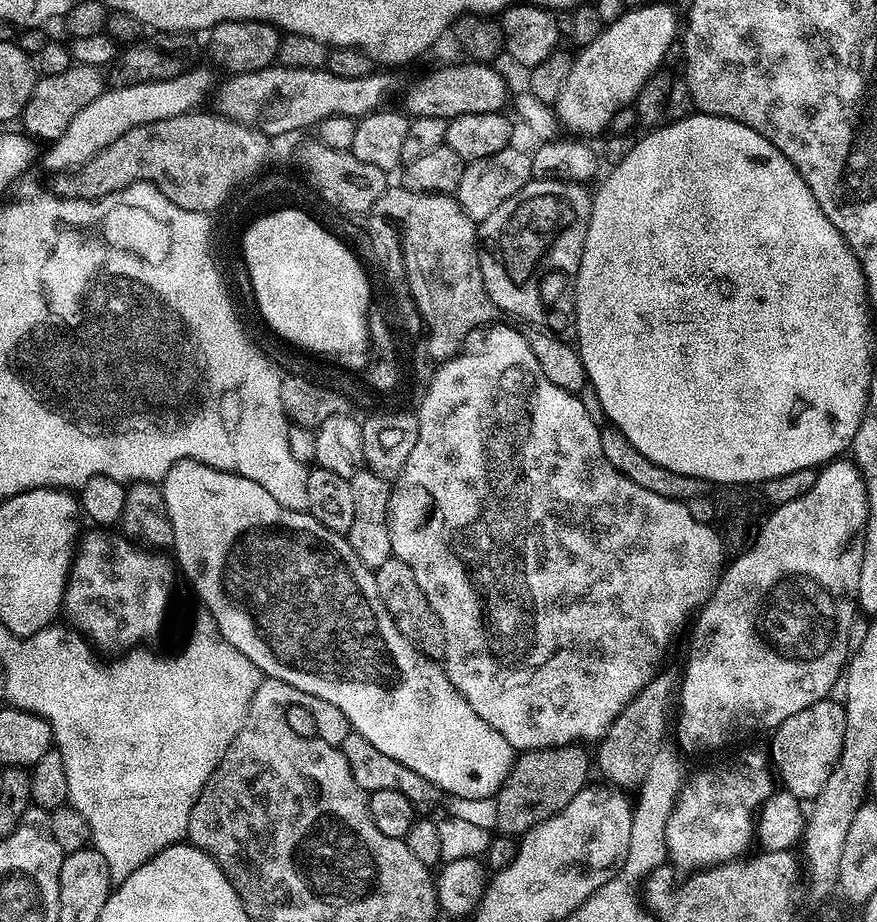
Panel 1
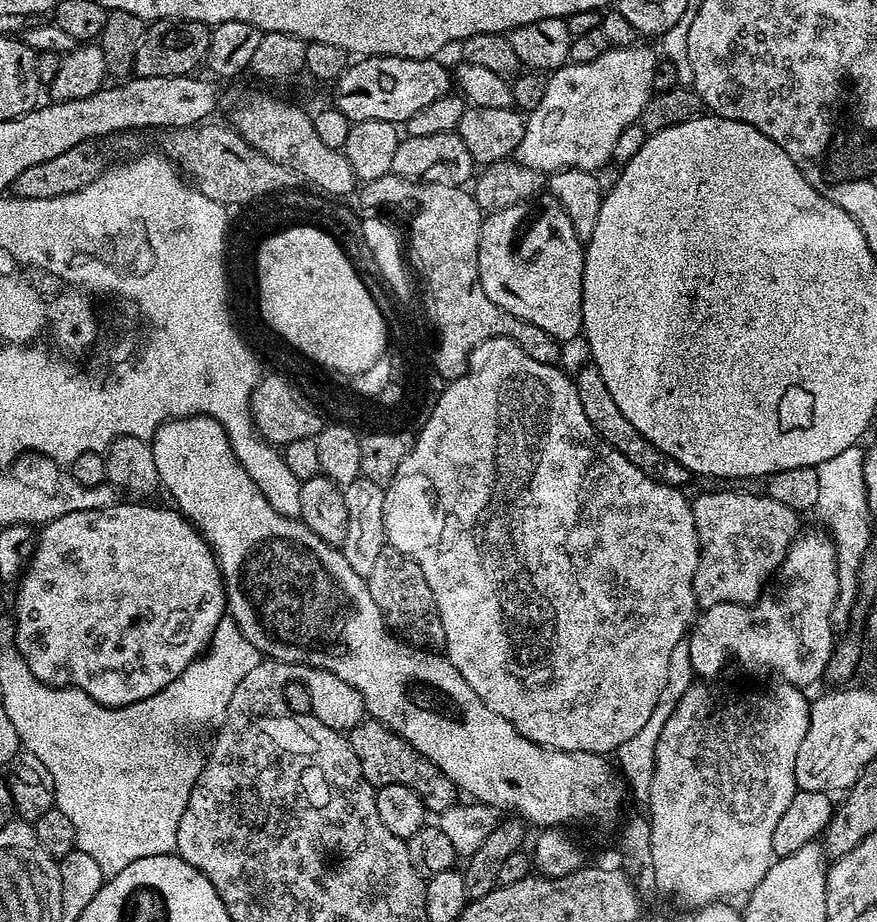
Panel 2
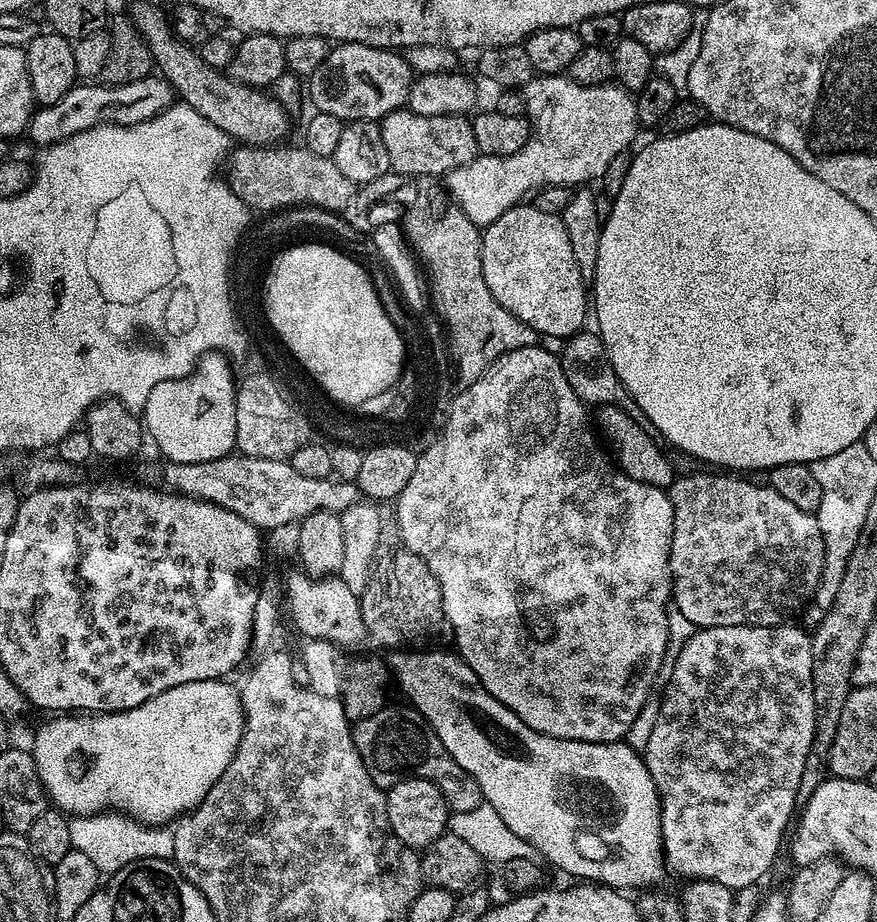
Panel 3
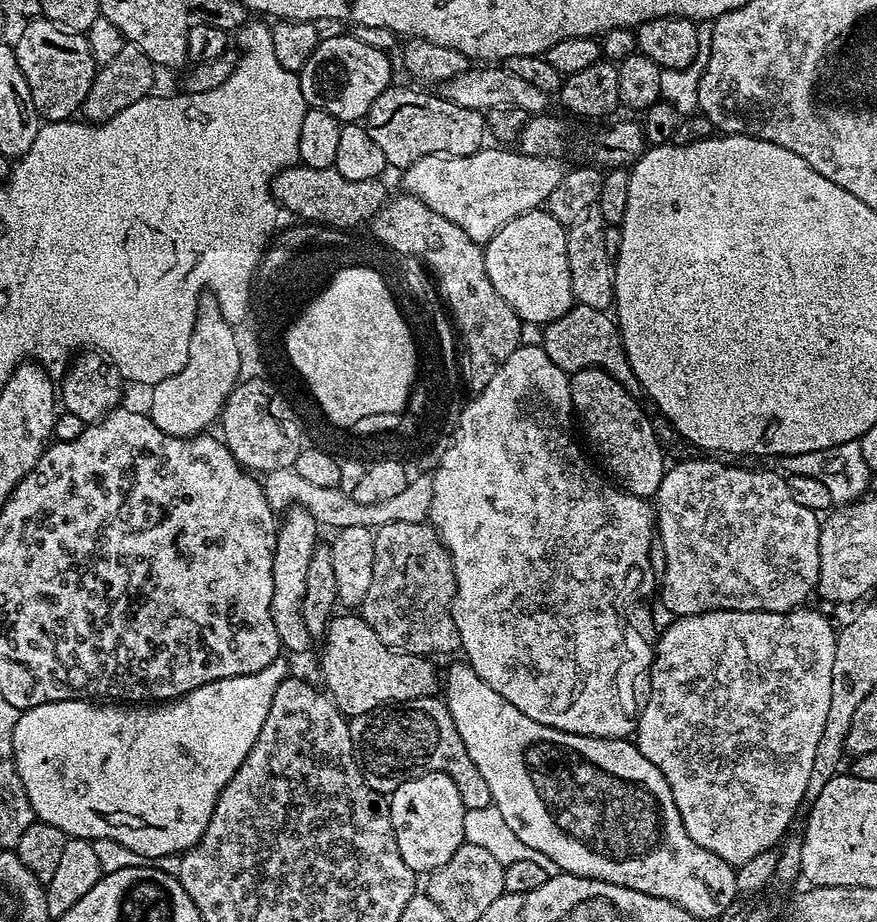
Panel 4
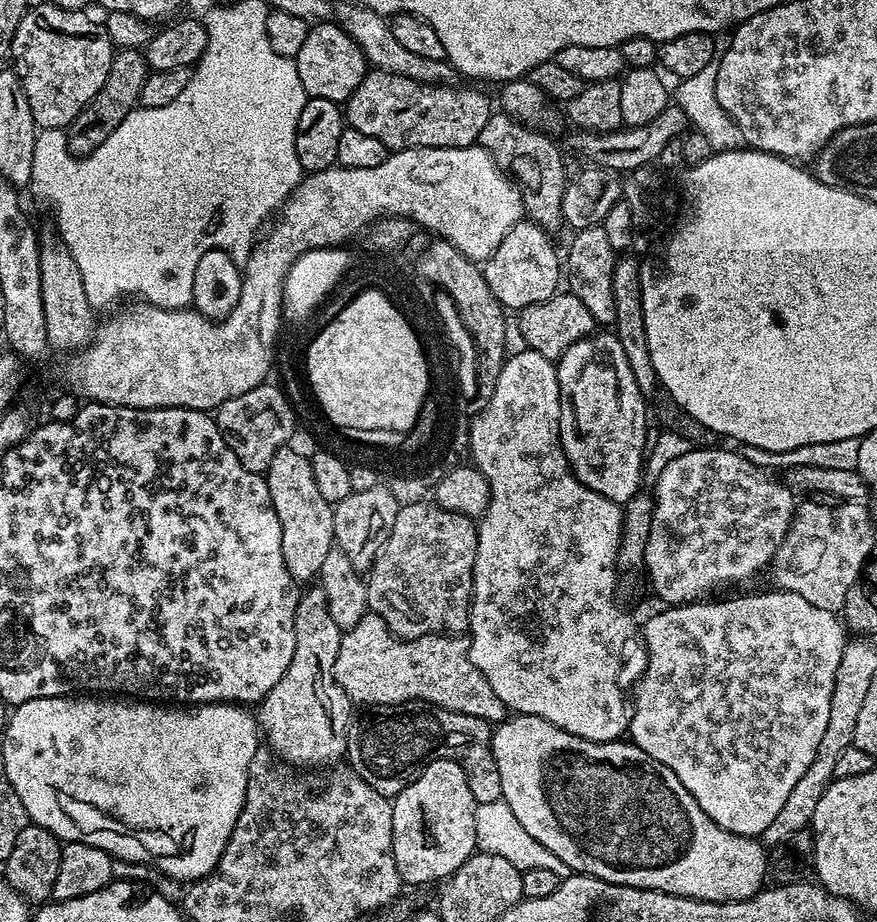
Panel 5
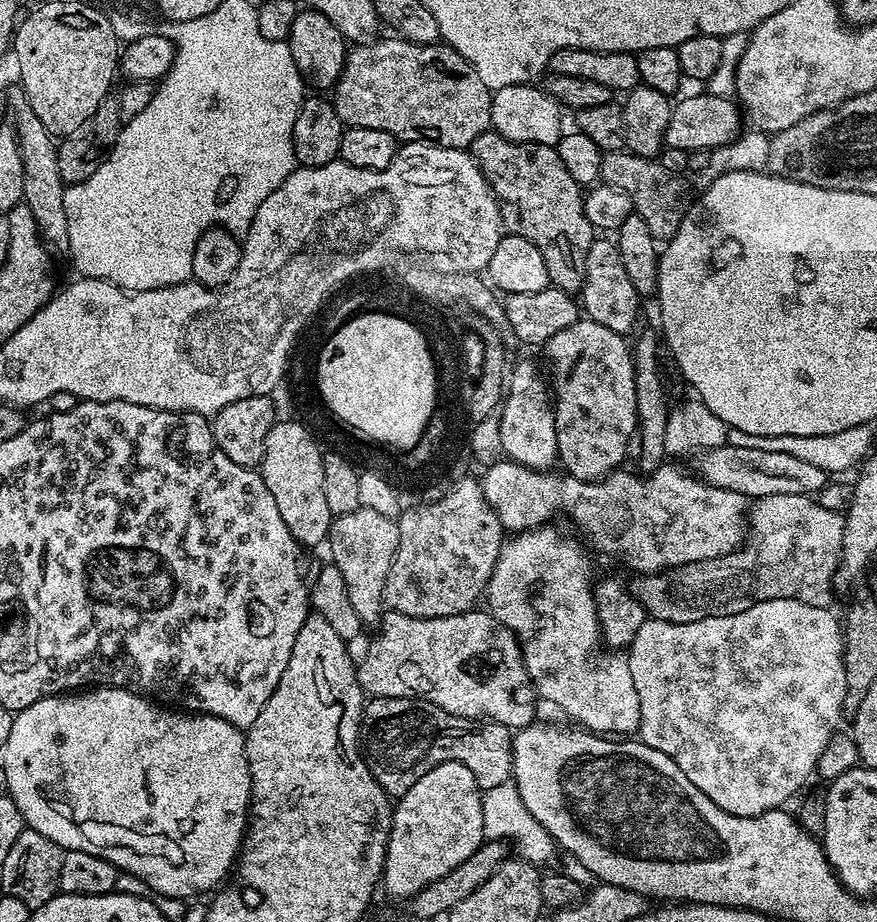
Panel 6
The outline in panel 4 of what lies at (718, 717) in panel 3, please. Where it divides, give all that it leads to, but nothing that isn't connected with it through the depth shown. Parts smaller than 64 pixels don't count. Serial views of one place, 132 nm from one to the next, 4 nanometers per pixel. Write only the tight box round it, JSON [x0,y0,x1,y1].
[634,606,837,862]

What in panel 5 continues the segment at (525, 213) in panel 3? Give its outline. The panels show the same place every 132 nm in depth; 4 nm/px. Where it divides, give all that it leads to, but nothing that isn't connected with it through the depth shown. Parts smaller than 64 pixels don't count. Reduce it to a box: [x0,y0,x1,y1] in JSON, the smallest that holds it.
[483,218,562,310]

